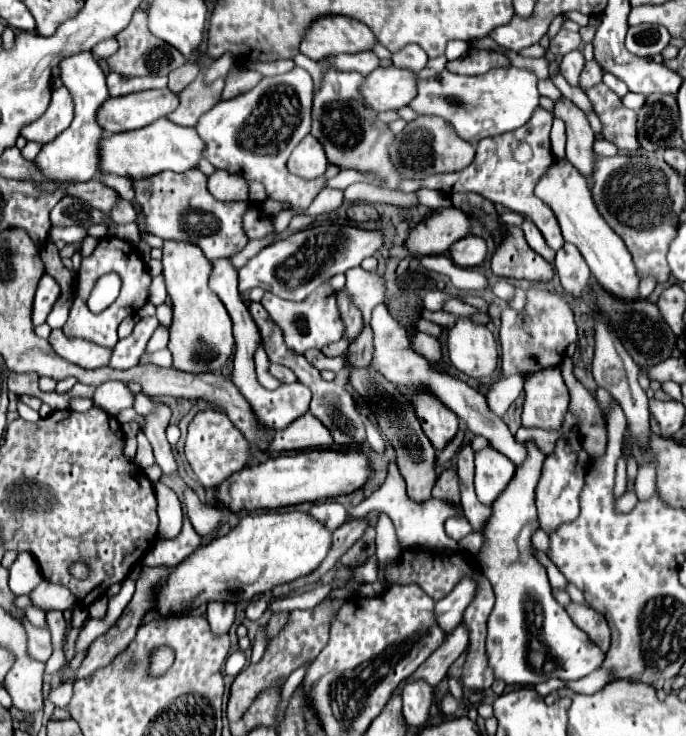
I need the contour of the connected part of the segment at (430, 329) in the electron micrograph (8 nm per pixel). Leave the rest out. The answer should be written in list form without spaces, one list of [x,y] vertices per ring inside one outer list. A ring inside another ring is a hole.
[[[420,319],[418,321],[418,331],[422,331],[422,333],[428,333],[428,335],[432,335],[432,337],[440,337],[442,335],[442,331],[444,331],[444,327],[442,325],[436,325],[436,323],[432,323],[432,321],[426,321],[426,319]]]

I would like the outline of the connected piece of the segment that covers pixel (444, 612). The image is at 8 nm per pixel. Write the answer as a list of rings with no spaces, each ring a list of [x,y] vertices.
[[[464,577],[448,597],[444,597],[436,603],[436,607],[434,607],[436,621],[438,621],[438,625],[442,625],[442,631],[446,635],[450,635],[460,625],[462,613],[464,613],[466,605],[472,601],[474,593],[476,593],[476,583],[470,577]]]

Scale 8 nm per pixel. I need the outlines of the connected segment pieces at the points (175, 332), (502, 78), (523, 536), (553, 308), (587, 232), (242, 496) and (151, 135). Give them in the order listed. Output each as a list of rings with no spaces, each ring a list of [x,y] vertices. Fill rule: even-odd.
[[[166,241],[164,247],[164,277],[168,295],[172,299],[172,327],[170,327],[170,341],[168,349],[172,351],[172,365],[178,371],[186,373],[214,373],[220,371],[234,353],[234,337],[232,337],[232,321],[226,313],[226,307],[220,303],[216,293],[208,287],[208,279],[212,273],[212,263],[204,257],[202,249],[184,241]]]
[[[490,69],[484,75],[468,77],[456,75],[450,71],[442,71],[436,77],[424,79],[418,83],[418,93],[414,101],[410,101],[410,109],[420,115],[442,117],[458,137],[476,145],[484,137],[502,135],[522,127],[532,111],[540,103],[540,93],[536,91],[536,75],[528,69]]]
[[[524,441],[524,445],[528,449],[526,463],[516,467],[514,481],[510,481],[506,493],[494,501],[494,507],[490,507],[492,515],[482,531],[484,545],[478,551],[478,561],[496,595],[496,605],[488,617],[488,663],[494,677],[508,685],[538,685],[552,677],[564,681],[582,679],[598,669],[606,655],[592,645],[586,633],[572,623],[566,609],[558,605],[546,569],[536,557],[532,535],[540,525],[534,505],[534,489],[546,455],[542,455],[542,449],[538,449],[534,441]]]
[[[530,287],[526,295],[528,295],[528,305],[522,313],[510,307],[502,313],[502,319],[512,319],[512,323],[502,321],[502,329],[500,329],[502,371],[506,377],[512,373],[530,375],[548,367],[556,367],[564,357],[566,347],[576,341],[574,313],[570,303],[562,295],[556,295],[554,291],[540,287]]]
[[[554,157],[550,169],[540,177],[536,185],[536,197],[540,197],[554,211],[558,225],[562,229],[562,237],[566,243],[572,243],[582,253],[584,261],[590,267],[594,281],[598,281],[606,291],[614,293],[620,299],[632,301],[638,299],[638,275],[632,263],[632,255],[626,249],[624,241],[606,225],[602,215],[598,213],[586,177],[566,161],[566,157]]]
[[[300,451],[294,455],[270,457],[264,463],[248,465],[240,473],[230,475],[222,487],[216,489],[220,505],[234,513],[258,511],[258,509],[282,509],[306,501],[320,501],[338,497],[360,489],[372,477],[370,461],[362,451]]]
[[[158,119],[142,129],[130,131],[130,133],[116,133],[102,139],[102,161],[100,171],[102,173],[116,173],[122,177],[150,177],[160,171],[176,171],[184,173],[188,169],[194,169],[202,157],[204,143],[198,137],[196,129],[178,127],[172,121]]]

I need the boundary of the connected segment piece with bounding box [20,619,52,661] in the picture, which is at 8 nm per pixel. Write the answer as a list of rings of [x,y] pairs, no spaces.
[[[20,619],[28,631],[28,653],[34,655],[38,661],[48,661],[52,655],[52,641],[50,641],[50,631],[46,627],[38,629],[30,621]]]

